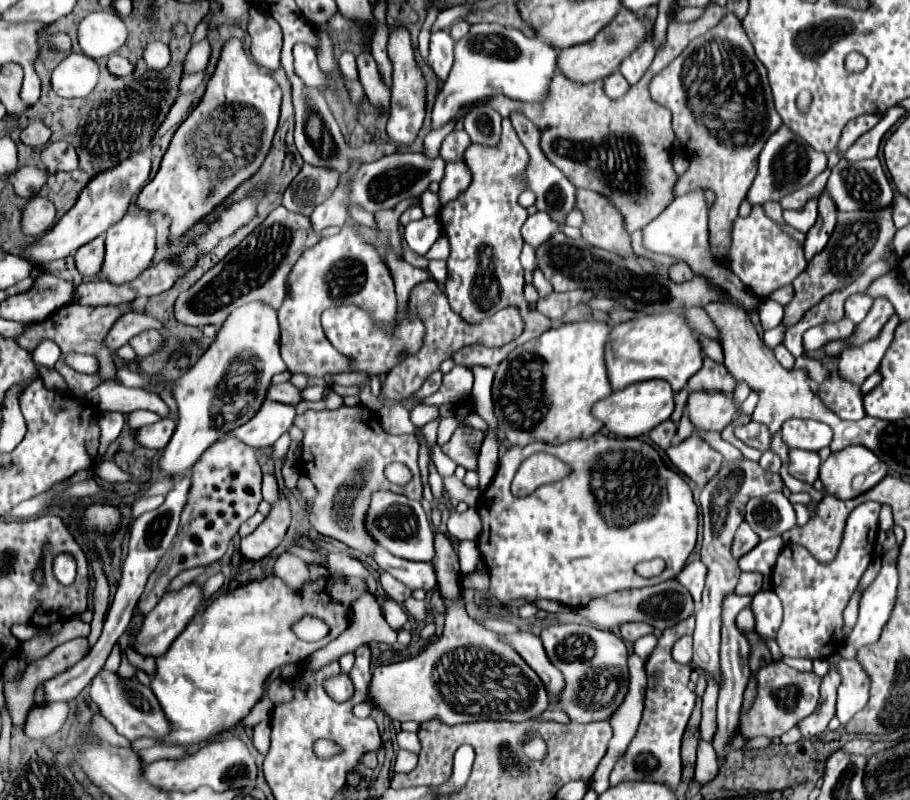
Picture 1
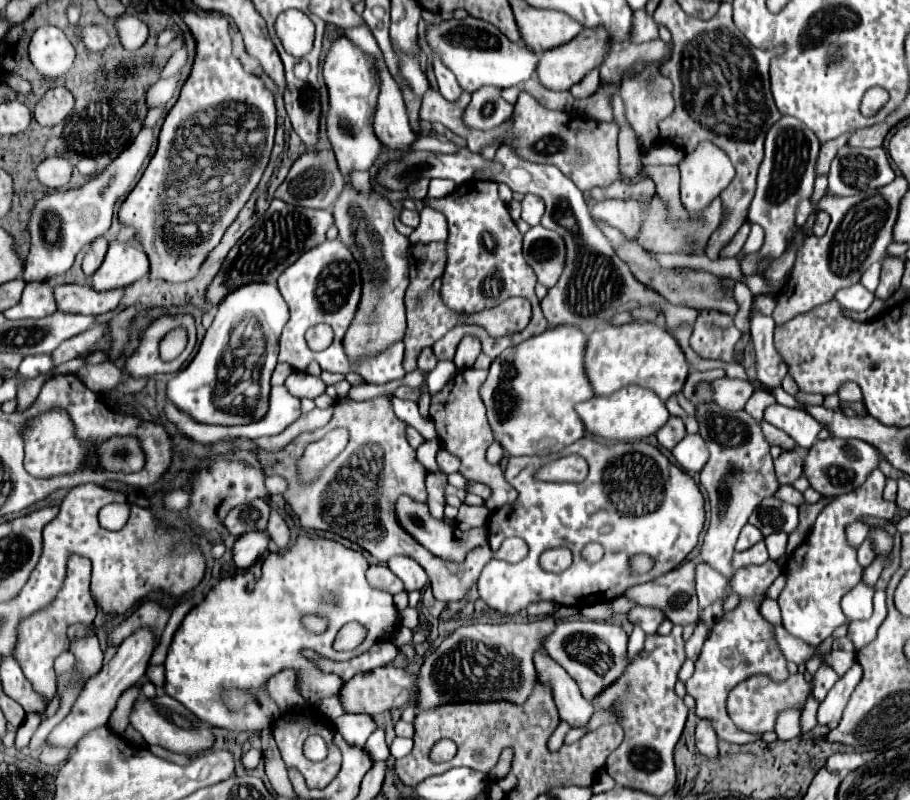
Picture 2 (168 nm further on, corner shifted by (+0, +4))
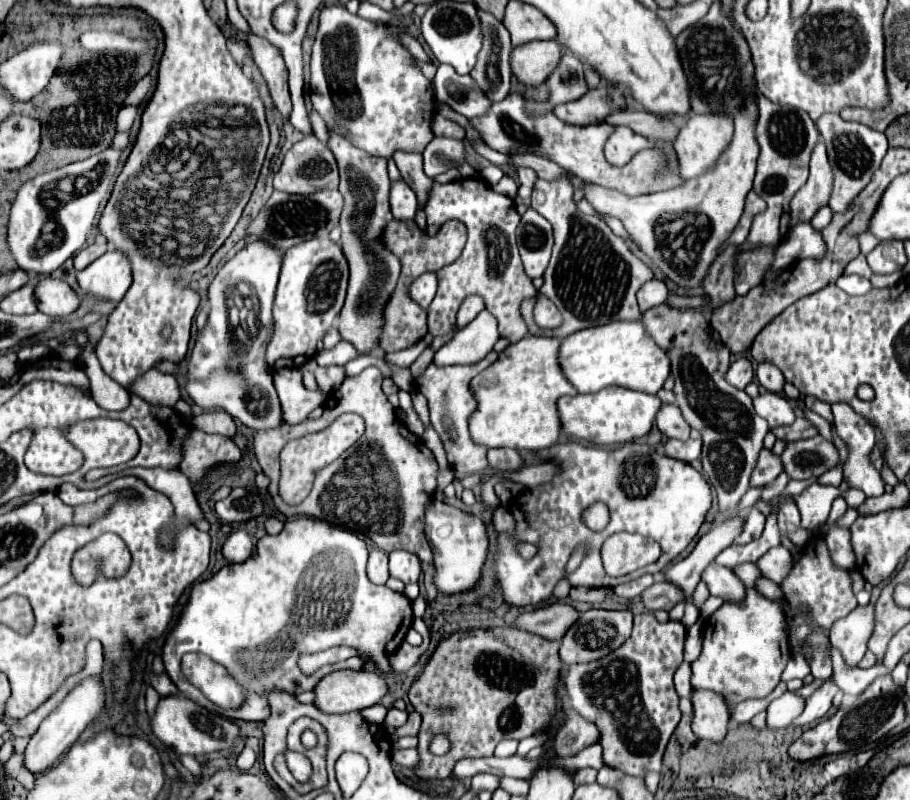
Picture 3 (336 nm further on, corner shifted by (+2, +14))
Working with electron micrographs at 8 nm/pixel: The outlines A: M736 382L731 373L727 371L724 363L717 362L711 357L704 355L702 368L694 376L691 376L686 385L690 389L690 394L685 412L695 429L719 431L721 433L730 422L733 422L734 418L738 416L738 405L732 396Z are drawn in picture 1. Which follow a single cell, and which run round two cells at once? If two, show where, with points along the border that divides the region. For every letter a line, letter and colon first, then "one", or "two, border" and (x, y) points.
A: two, border (690, 391), (722, 390), (731, 395)

